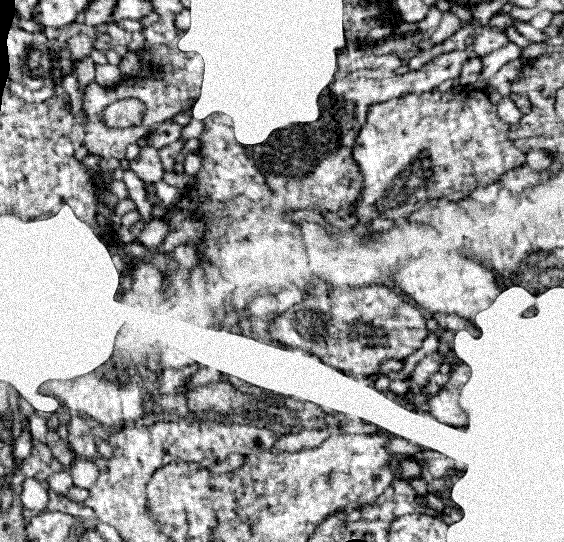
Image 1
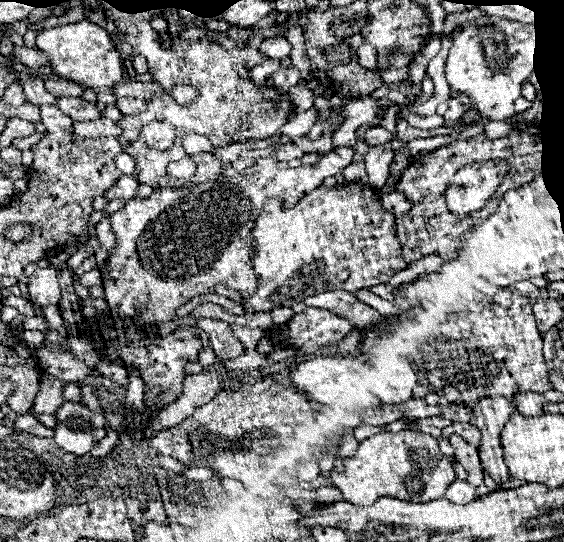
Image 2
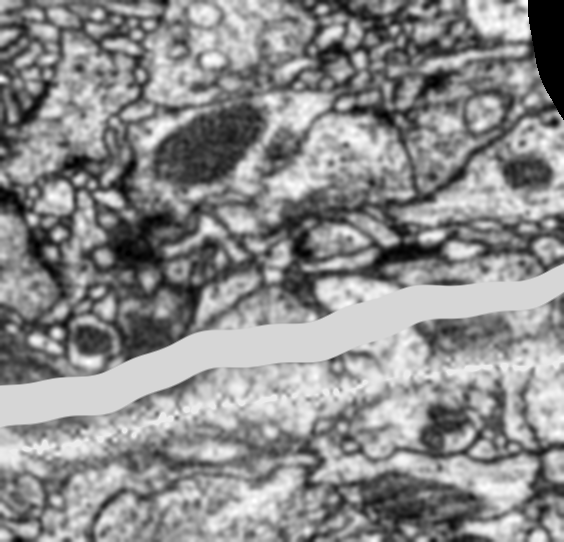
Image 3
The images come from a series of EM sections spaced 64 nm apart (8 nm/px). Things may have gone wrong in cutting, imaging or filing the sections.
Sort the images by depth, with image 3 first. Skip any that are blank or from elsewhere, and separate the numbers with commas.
3, 2, 1

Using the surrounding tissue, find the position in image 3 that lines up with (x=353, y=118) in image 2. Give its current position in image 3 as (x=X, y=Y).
(x=371, y=39)

